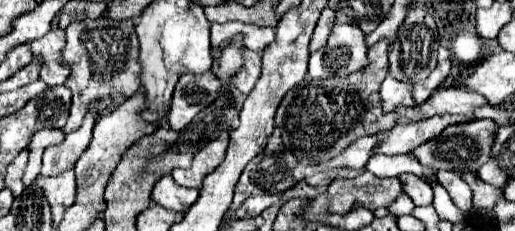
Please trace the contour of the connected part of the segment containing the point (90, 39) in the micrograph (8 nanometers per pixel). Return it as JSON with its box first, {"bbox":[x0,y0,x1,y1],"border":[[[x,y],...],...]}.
{"bbox":[62,17,140,134],"border":[[[108,17],[98,19],[84,19],[74,21],[70,27],[66,27],[68,43],[64,49],[64,63],[70,69],[70,75],[66,79],[66,87],[72,89],[72,107],[66,127],[62,128],[65,134],[76,131],[82,125],[82,119],[86,117],[86,111],[98,103],[98,99],[104,99],[110,95],[110,91],[122,91],[122,95],[132,97],[140,83],[140,63],[138,63],[138,37],[134,31],[134,23],[128,21],[114,21]]]}

